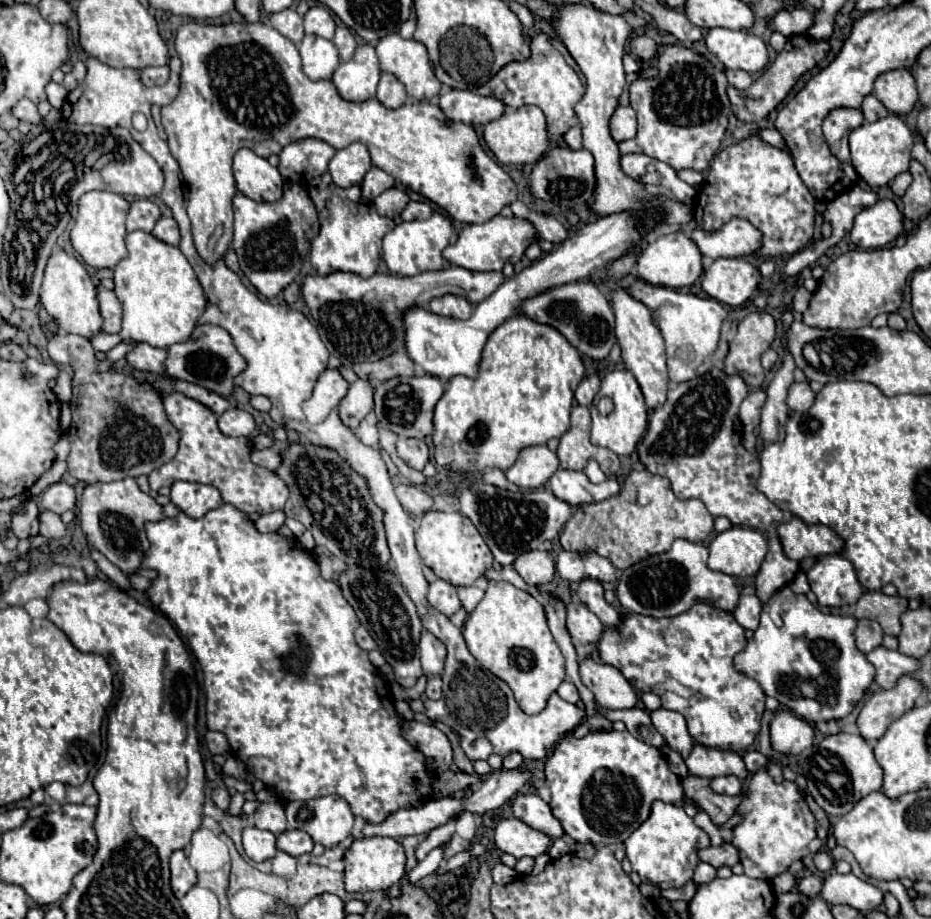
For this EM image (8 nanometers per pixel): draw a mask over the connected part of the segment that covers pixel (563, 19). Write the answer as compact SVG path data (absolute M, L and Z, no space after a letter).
M565 5L559 7L557 21L553 23L561 41L569 49L571 57L577 61L581 73L585 75L587 91L583 99L575 105L575 113L583 125L583 147L595 157L595 175L597 187L593 197L593 209L605 217L611 213L627 211L627 209L645 209L649 215L663 213L663 225L679 223L685 225L693 219L691 209L687 205L677 203L669 195L647 193L643 183L627 177L619 167L619 149L609 133L609 119L619 105L619 95L625 87L625 71L621 65L621 57L625 55L625 43L631 35L631 27L621 15L609 15L593 9L591 5Z

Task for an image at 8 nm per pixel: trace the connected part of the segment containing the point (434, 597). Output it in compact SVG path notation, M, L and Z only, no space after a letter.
M437 579L435 583L429 585L429 595L427 595L427 599L429 599L429 603L431 603L437 611L445 613L447 617L461 609L461 601L459 601L459 597L457 597L457 589L455 589L451 583L443 581L443 579Z

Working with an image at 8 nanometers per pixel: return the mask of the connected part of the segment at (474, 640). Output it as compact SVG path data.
M489 581L485 597L465 621L463 635L471 655L511 687L517 705L527 715L541 713L547 697L563 683L565 657L549 631L543 605L511 583Z

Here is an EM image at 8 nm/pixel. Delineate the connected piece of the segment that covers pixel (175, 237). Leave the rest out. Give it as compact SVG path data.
M161 217L155 225L155 229L151 231L151 235L161 239L167 245L173 245L173 247L179 245L179 227L173 217Z

